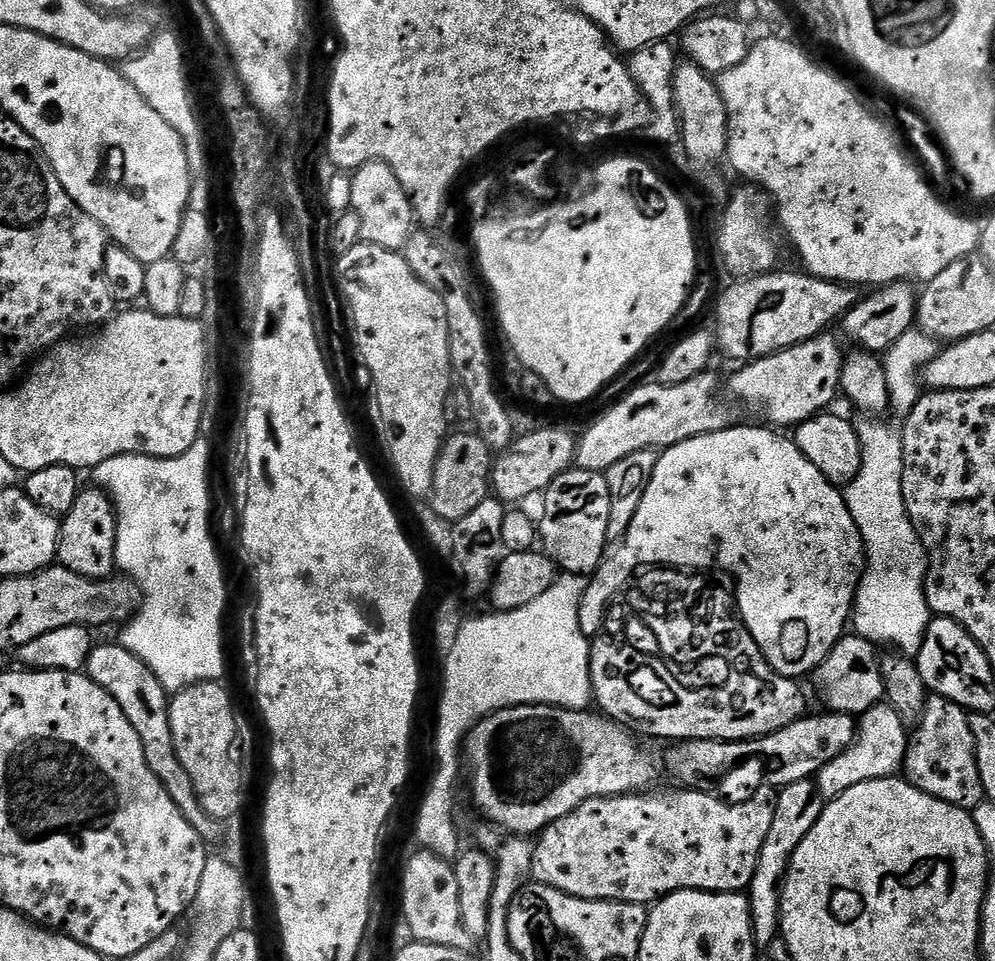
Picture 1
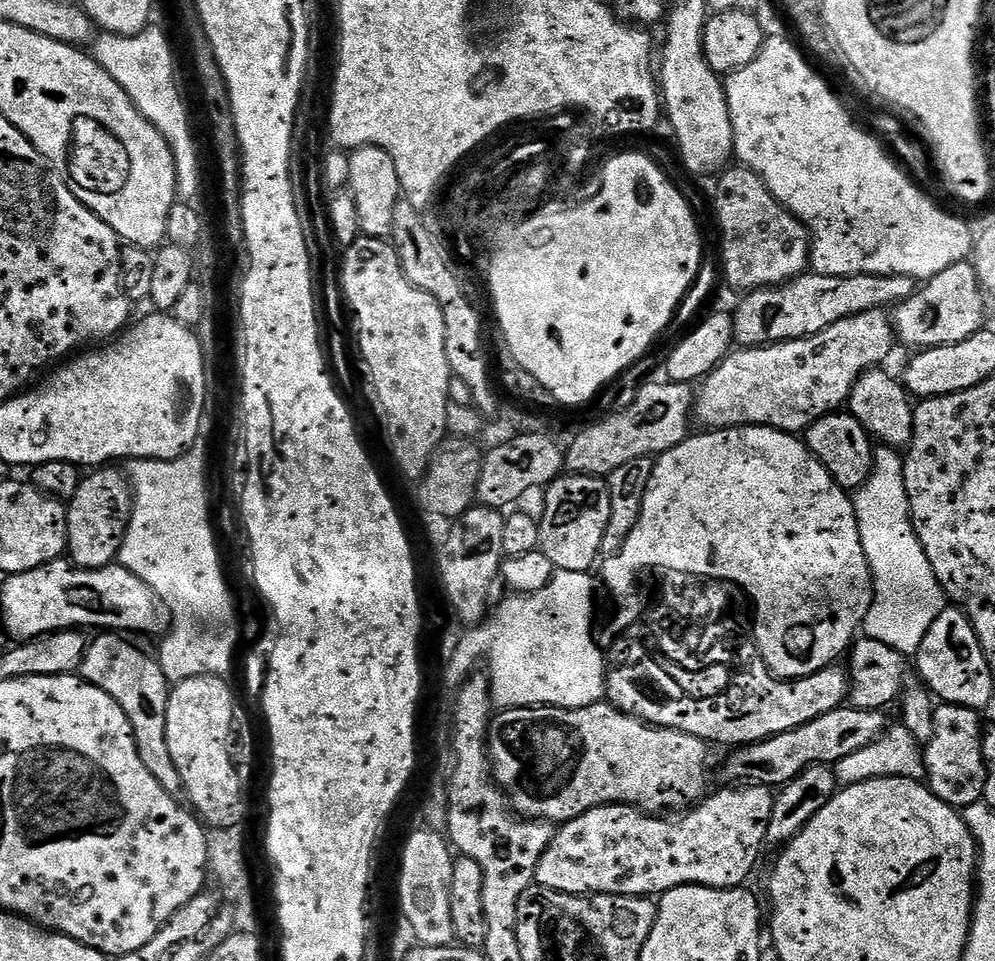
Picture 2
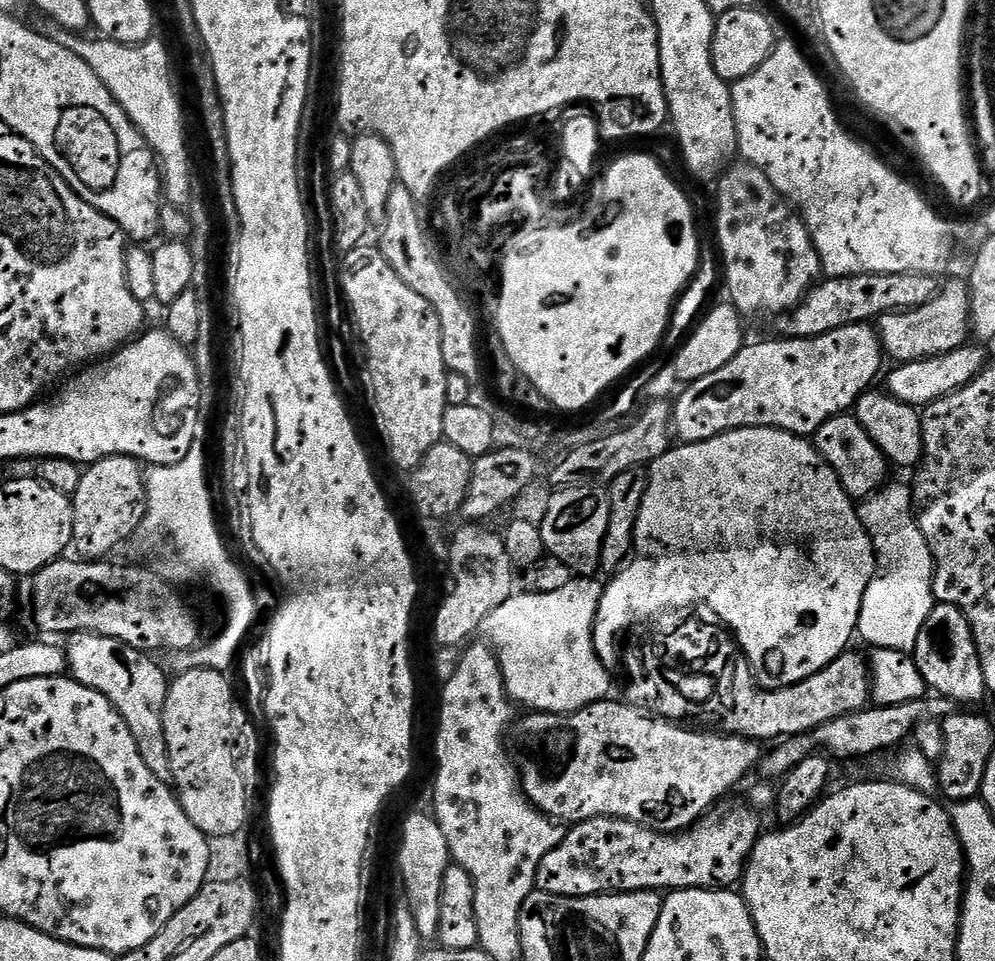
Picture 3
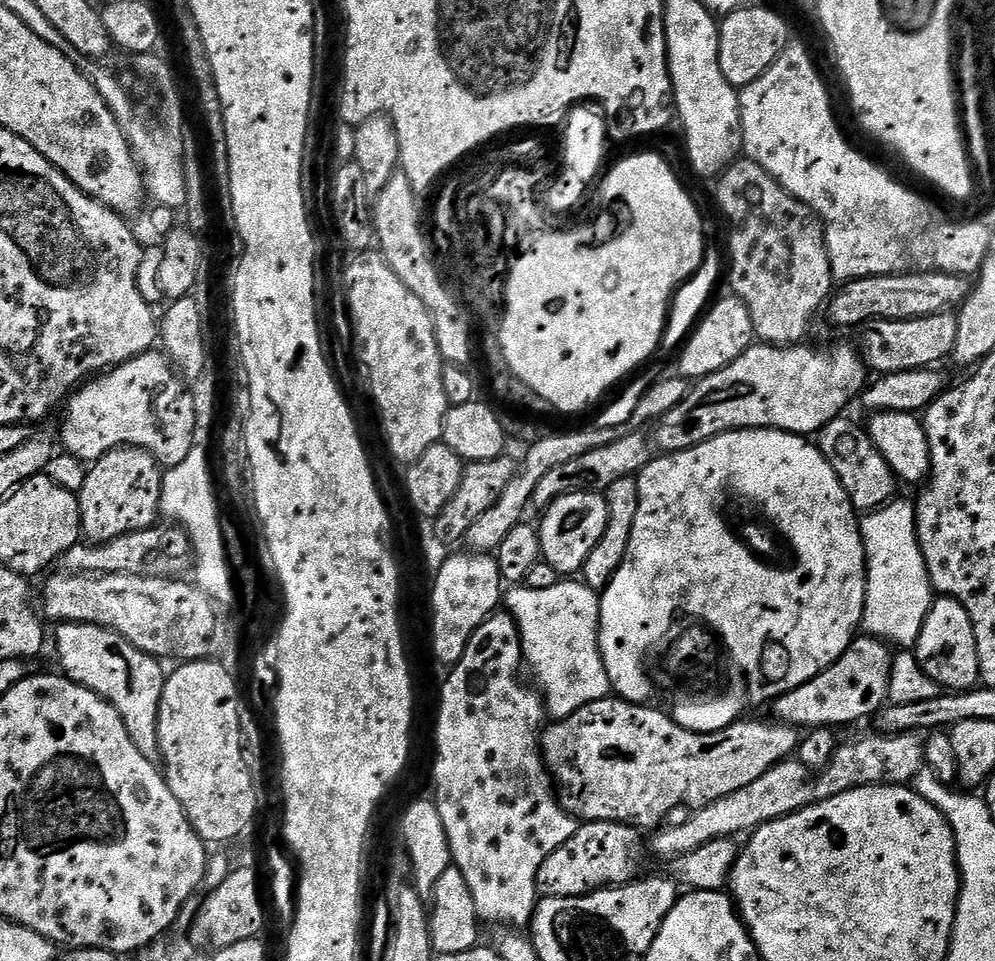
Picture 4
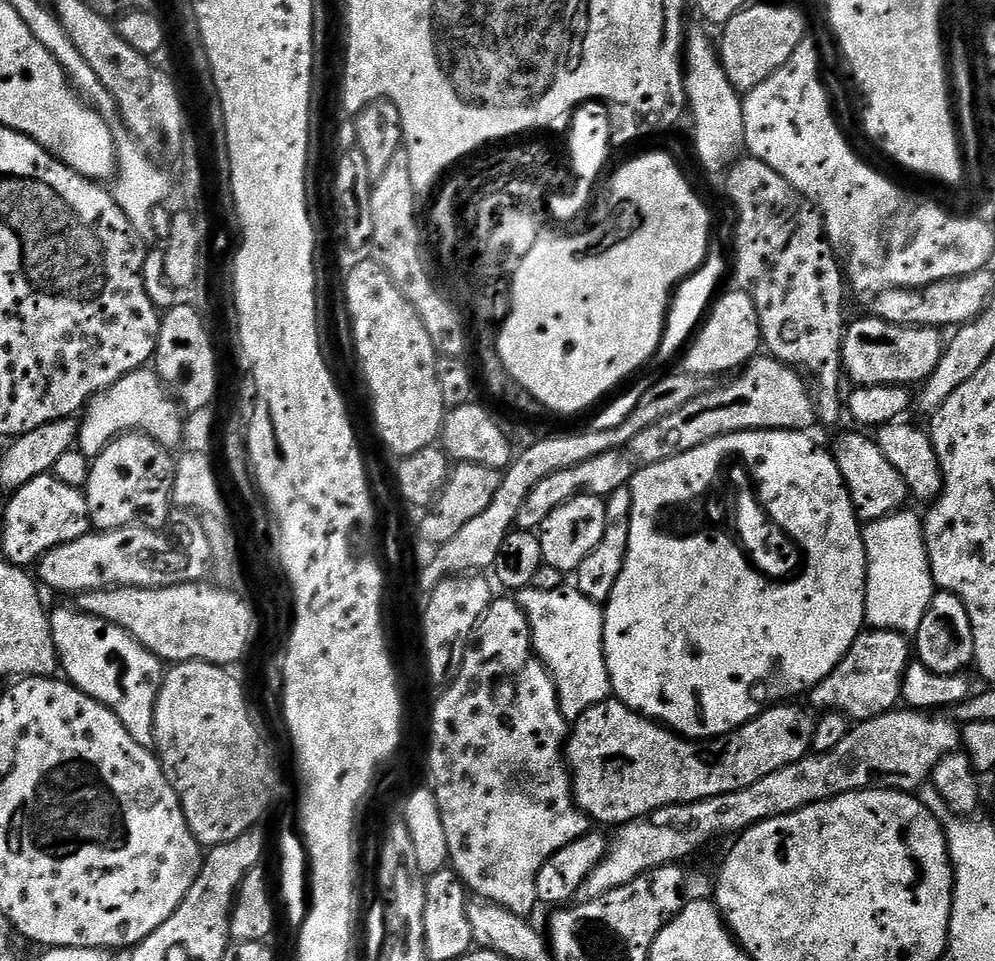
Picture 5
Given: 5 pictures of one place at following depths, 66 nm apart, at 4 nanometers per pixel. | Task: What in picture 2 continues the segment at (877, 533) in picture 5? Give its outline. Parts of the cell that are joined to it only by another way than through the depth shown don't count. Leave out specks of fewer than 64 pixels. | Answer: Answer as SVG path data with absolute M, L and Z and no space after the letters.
M887 446L875 449L872 472L868 481L855 489L854 503L873 583L872 597L862 621L863 633L905 657L913 657L921 648L926 630L943 611L944 595L933 564L912 525L912 508L908 504L904 481L904 458L897 449Z

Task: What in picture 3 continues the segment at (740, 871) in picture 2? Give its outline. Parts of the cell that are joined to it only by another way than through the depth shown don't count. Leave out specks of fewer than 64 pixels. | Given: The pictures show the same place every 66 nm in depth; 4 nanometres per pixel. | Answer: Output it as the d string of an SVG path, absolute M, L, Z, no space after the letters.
M751 807L732 808L721 816L709 815L679 833L656 832L629 820L613 816L599 816L593 820L573 823L565 831L562 842L538 866L536 886L539 891L559 896L607 896L617 892L651 892L653 890L679 890L681 888L714 888L728 890L739 885L744 878L744 867L756 841L762 835L760 820Z

